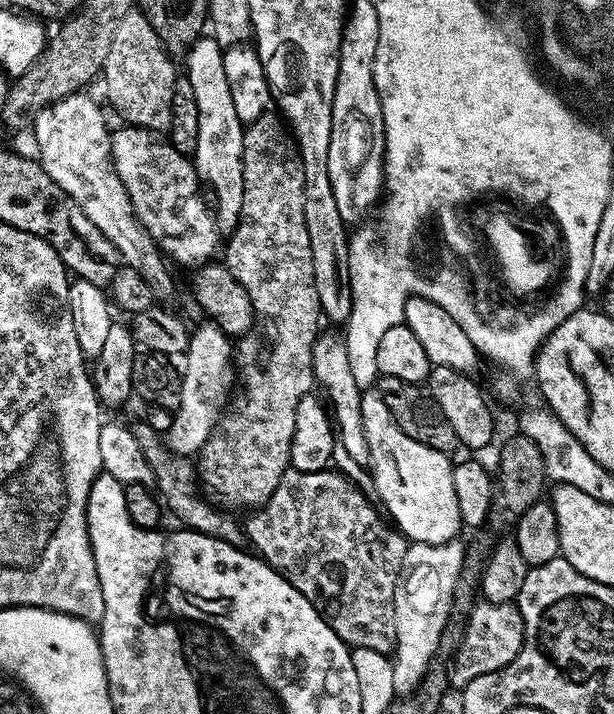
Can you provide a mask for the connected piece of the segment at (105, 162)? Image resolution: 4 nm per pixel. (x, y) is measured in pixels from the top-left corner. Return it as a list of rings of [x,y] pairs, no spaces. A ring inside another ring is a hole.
[[[72,93],[58,103],[44,107],[32,120],[32,131],[38,142],[40,163],[46,174],[74,198],[86,218],[112,242],[123,265],[141,275],[150,286],[155,301],[166,304],[178,289],[164,262],[156,240],[140,224],[132,210],[125,186],[112,168],[111,133],[95,100],[89,93]]]

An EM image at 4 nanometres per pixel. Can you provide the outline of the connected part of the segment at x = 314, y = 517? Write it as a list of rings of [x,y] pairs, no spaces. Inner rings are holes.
[[[289,470],[284,473],[284,477],[278,482],[278,486],[274,490],[272,497],[264,504],[262,508],[255,509],[251,513],[252,516],[248,520],[248,528],[246,524],[246,540],[253,544],[255,551],[268,563],[269,566],[276,569],[287,578],[297,590],[307,598],[316,609],[319,610],[324,621],[332,627],[334,634],[338,634],[338,638],[349,649],[369,648],[378,653],[388,654],[393,651],[395,645],[395,622],[392,619],[392,599],[394,598],[394,590],[396,589],[396,581],[400,578],[400,567],[402,566],[402,558],[406,554],[409,541],[395,527],[386,523],[385,517],[372,509],[372,504],[347,480],[344,476],[339,476],[333,470],[325,470],[322,472],[297,472]]]

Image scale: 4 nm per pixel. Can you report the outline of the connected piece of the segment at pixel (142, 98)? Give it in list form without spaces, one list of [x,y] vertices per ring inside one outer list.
[[[130,11],[126,14],[126,18],[122,18],[122,22],[118,22],[114,38],[110,41],[110,50],[106,53],[102,81],[104,80],[104,88],[108,91],[108,100],[112,103],[113,110],[124,119],[121,121],[125,125],[146,128],[157,134],[167,133],[171,129],[174,86],[178,79],[178,73],[171,59],[173,60],[173,57],[143,12]]]

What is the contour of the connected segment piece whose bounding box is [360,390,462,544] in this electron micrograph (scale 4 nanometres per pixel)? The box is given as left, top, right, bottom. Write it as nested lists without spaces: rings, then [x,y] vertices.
[[[368,390],[360,397],[362,408],[362,430],[366,434],[368,447],[367,467],[372,468],[372,484],[380,495],[382,503],[388,507],[387,515],[392,515],[391,523],[409,541],[418,544],[445,544],[447,540],[457,539],[462,532],[458,500],[454,498],[454,482],[452,481],[453,461],[438,450],[430,450],[430,446],[422,446],[422,442],[414,442],[414,438],[406,438],[402,430],[394,422],[390,410],[386,406],[379,391]]]

